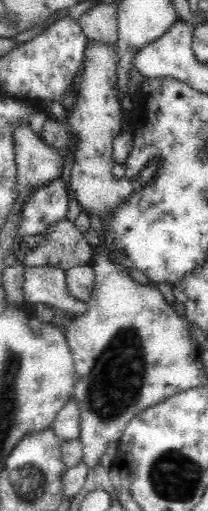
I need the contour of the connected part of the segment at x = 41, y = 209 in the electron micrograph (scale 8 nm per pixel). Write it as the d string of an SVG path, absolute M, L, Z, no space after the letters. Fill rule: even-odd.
M62 179L51 181L43 189L35 189L20 215L22 233L43 235L55 223L67 220L69 203L73 198L69 185Z

